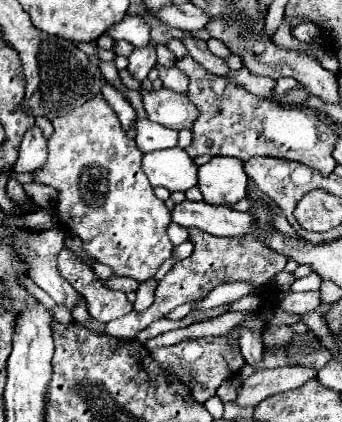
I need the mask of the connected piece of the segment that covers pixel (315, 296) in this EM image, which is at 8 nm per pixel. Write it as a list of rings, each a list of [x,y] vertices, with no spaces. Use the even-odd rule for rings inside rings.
[[[300,292],[300,294],[286,294],[286,298],[282,300],[282,310],[290,312],[290,314],[302,314],[308,310],[314,310],[320,306],[320,292]]]

